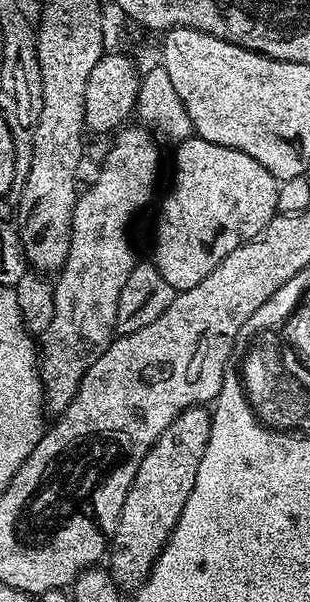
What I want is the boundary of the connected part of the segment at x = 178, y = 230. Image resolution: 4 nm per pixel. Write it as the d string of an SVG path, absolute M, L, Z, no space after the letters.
M198 137L189 138L174 148L175 184L171 192L163 199L163 208L159 211L159 224L155 227L155 268L173 285L176 292L188 291L197 285L219 264L233 249L242 243L248 243L260 235L277 214L277 189L280 180L265 169L249 153L241 153L232 147L210 143Z

